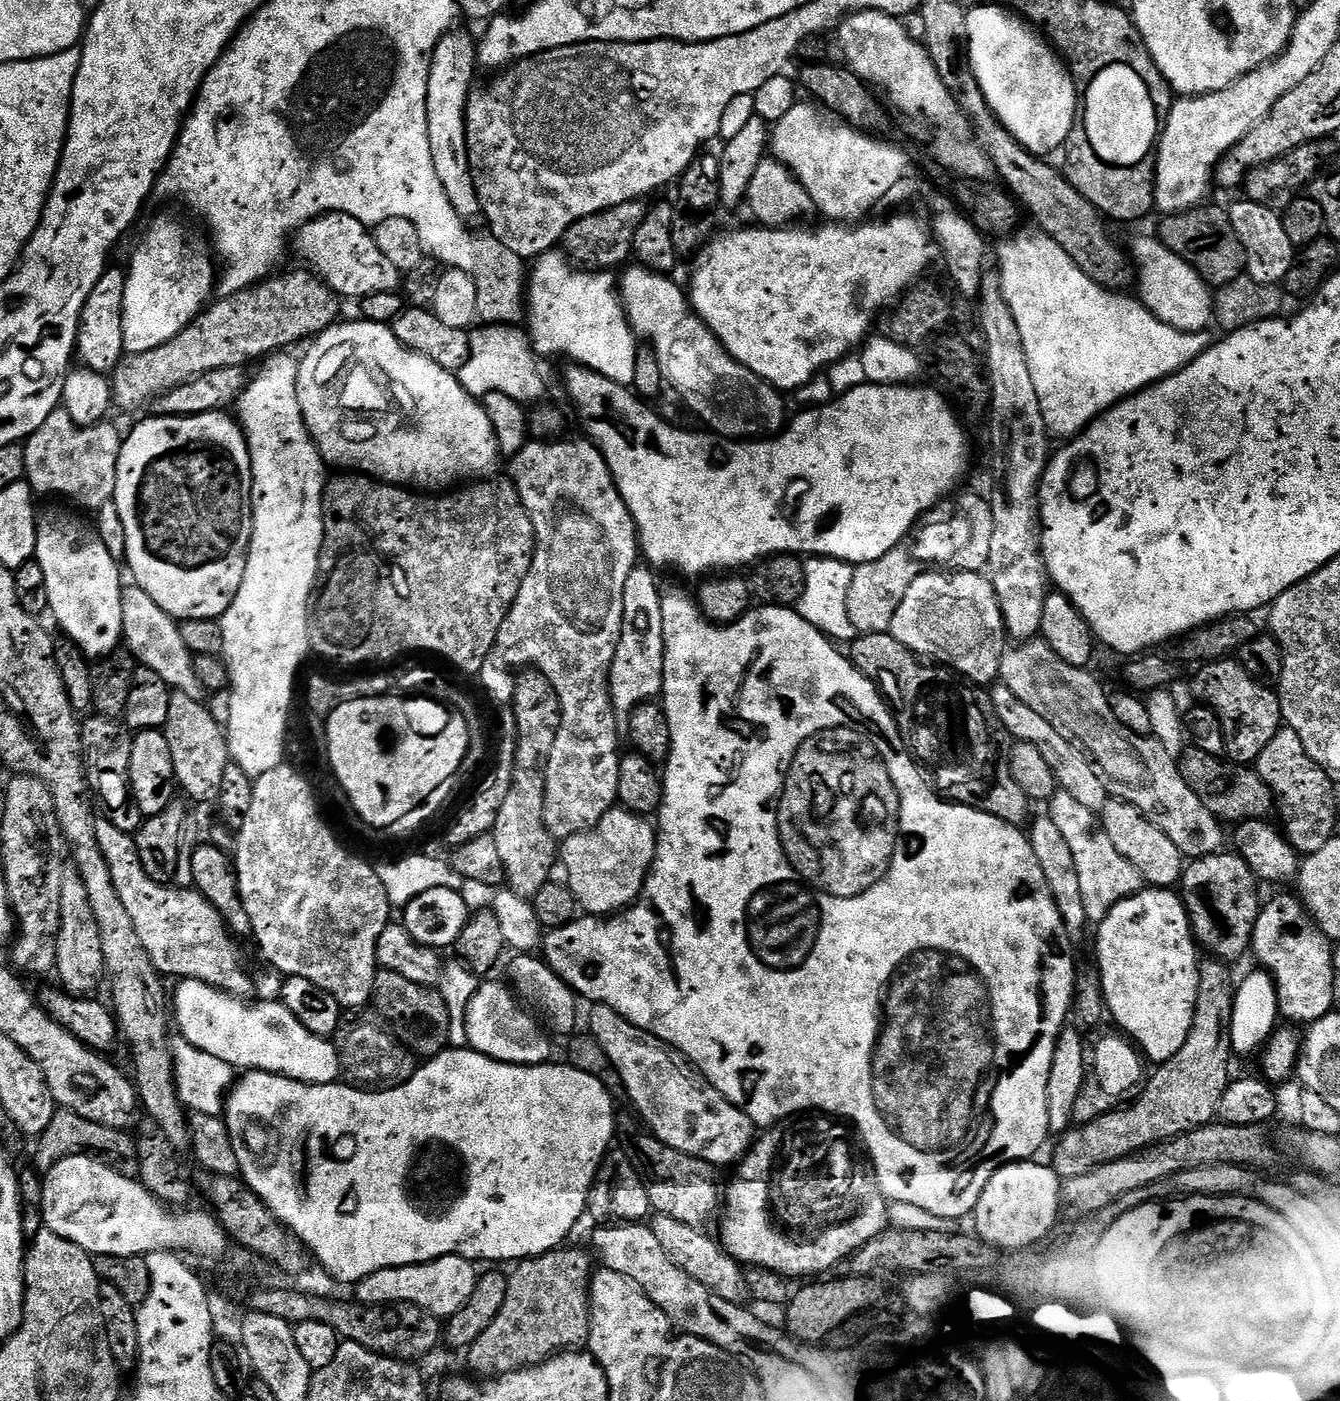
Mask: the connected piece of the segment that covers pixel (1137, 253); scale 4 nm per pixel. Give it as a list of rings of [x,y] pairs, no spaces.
[[[1155,235],[1138,237],[1137,240],[1133,242],[1132,248],[1130,247],[1130,256],[1131,259],[1134,261],[1134,276],[1135,279],[1138,281],[1138,288],[1140,284],[1140,293],[1138,293],[1138,299],[1140,303],[1145,304],[1146,307],[1150,309],[1163,324],[1169,324],[1170,326],[1174,326],[1175,328],[1177,328],[1178,330],[1182,330],[1183,332],[1203,332],[1209,327],[1207,325],[1208,323],[1210,325],[1213,323],[1214,292],[1213,289],[1209,286],[1209,284],[1206,283],[1206,281],[1203,280],[1198,273],[1196,273],[1196,271],[1194,270],[1194,266],[1190,266],[1182,258],[1178,258],[1178,254],[1174,254],[1173,252],[1171,252],[1170,249],[1168,249],[1166,245],[1163,244],[1161,240],[1159,240],[1159,238],[1157,238]]]

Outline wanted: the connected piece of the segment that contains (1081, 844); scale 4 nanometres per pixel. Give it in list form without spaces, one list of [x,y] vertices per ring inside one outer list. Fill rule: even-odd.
[[[1063,790],[1057,791],[1052,797],[1046,812],[1051,816],[1054,826],[1058,826],[1062,838],[1066,838],[1074,854],[1074,866],[1078,866],[1078,876],[1082,882],[1084,901],[1089,913],[1103,914],[1118,901],[1141,891],[1140,871],[1126,857],[1118,854],[1118,846],[1114,846],[1110,834],[1106,834],[1101,817],[1097,813],[1082,806],[1082,802],[1077,802],[1074,794]]]

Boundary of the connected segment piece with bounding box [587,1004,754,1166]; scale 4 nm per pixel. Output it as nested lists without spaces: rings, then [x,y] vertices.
[[[596,1004],[593,1009],[588,1016],[587,1031],[602,1046],[608,1060],[616,1068],[623,1091],[628,1091],[633,1106],[640,1111],[639,1119],[646,1125],[647,1131],[666,1142],[666,1146],[682,1150],[682,1154],[697,1156],[717,1166],[732,1163],[735,1165],[754,1143],[754,1125],[748,1115],[730,1103],[677,1048],[670,1047],[657,1036],[634,1026],[610,1006]]]

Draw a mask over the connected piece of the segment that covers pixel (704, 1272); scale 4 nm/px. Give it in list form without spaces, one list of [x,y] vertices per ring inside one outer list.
[[[659,1214],[651,1217],[650,1227],[654,1238],[658,1238],[658,1246],[662,1246],[666,1258],[670,1258],[670,1262],[674,1262],[678,1270],[686,1270],[686,1274],[690,1274],[694,1282],[702,1282],[702,1286],[706,1286],[710,1294],[718,1294],[718,1298],[726,1298],[726,1302],[742,1305],[749,1303],[745,1269],[740,1261],[724,1249],[719,1239],[712,1237],[711,1240],[704,1228],[686,1226],[686,1222],[678,1222],[678,1218]]]

